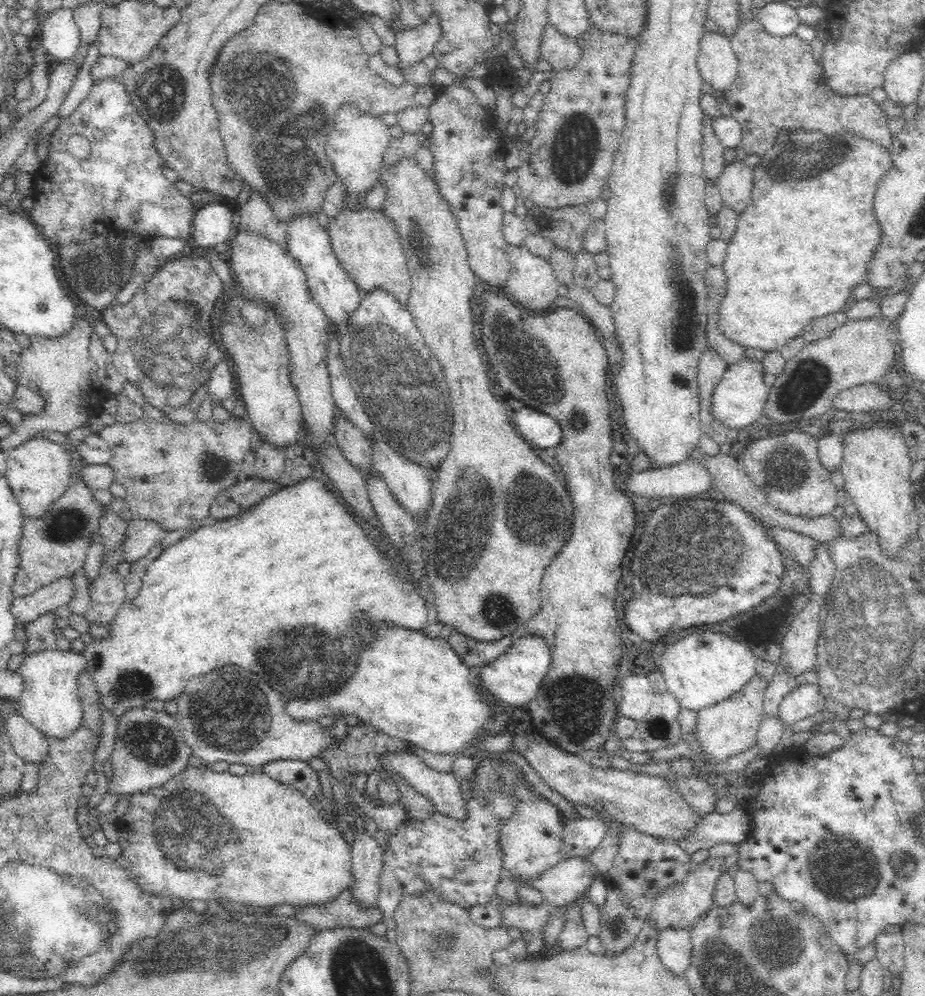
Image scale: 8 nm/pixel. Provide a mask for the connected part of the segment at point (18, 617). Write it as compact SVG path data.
M62 577L50 584L45 584L34 593L15 597L8 614L12 615L14 624L25 627L42 614L65 606L72 598L72 594L71 577Z

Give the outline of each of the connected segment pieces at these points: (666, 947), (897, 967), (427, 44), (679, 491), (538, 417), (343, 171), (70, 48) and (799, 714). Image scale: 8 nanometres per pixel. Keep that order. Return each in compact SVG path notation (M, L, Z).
M664 928L657 941L658 956L664 967L681 975L690 965L693 947L689 931L684 928Z
M886 930L875 939L876 955L886 970L901 974L905 970L906 944L899 930Z
M434 11L422 22L422 25L404 31L396 36L396 49L400 53L400 68L410 67L433 55L436 44L442 36L442 19L438 11Z
M688 457L678 463L642 470L623 478L628 491L648 498L703 496L712 487L709 475Z
M530 408L512 414L515 426L524 438L538 450L556 450L563 439L563 428L555 417L546 412Z
M344 105L336 112L335 122L325 145L325 155L347 196L366 194L380 176L382 158L391 141L389 127L381 118L361 112L354 105Z
M63 5L50 12L41 34L53 64L72 60L81 44L74 7Z
M818 683L798 685L784 696L778 713L789 727L798 720L824 710L826 699Z

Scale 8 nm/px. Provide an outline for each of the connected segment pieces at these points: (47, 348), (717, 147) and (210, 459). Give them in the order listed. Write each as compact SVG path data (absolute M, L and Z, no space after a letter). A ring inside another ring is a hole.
M79 316L72 318L72 324L56 336L28 335L28 346L20 345L16 354L16 376L20 385L27 386L40 395L41 408L36 414L27 415L21 428L15 429L7 438L1 439L4 451L34 437L34 430L50 430L58 434L69 434L86 423L88 418L102 413L102 403L108 390L100 382L96 361L88 348L92 326Z
M703 112L701 117L700 135L702 135L701 149L703 150L703 175L707 183L717 184L718 177L727 167L724 161L725 149L714 132L714 116Z
M142 412L139 414L138 420L128 423L119 423L118 421L115 421L115 423L104 427L98 434L108 445L110 456L107 466L113 471L116 483L124 488L124 503L126 504L126 507L130 509L132 515L153 521L166 533L187 528L193 522L198 522L203 518L211 516L210 506L216 499L216 496L241 479L244 457L254 448L252 446L255 446L255 441L250 438L252 436L252 430L252 423L244 415L238 417L231 414L230 418L225 419L223 422L217 422L212 419L212 417L207 420L198 420L198 418L194 417L192 422L181 424L180 422L171 419L166 420L166 422L160 422L160 420L154 420L154 418L147 417L146 414Z

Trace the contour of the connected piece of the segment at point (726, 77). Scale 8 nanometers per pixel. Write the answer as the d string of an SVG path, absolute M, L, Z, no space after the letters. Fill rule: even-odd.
M704 32L696 54L700 80L708 82L714 91L728 92L736 80L738 64L731 43L720 32Z

